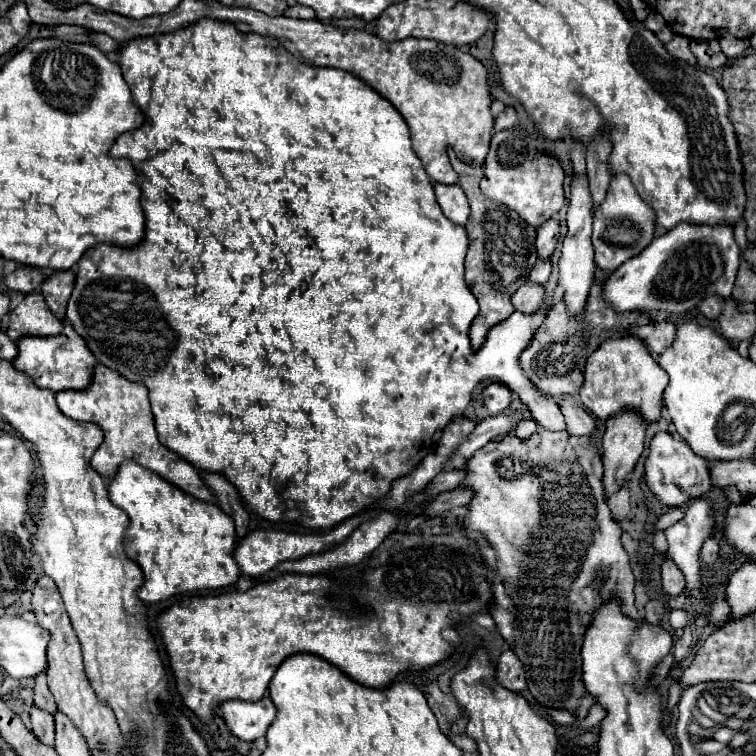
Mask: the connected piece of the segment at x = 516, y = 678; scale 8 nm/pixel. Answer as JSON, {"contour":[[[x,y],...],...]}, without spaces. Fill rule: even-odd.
{"contour":[[[504,650],[502,656],[498,658],[498,680],[508,690],[514,690],[514,692],[526,690],[524,666],[512,650]]]}

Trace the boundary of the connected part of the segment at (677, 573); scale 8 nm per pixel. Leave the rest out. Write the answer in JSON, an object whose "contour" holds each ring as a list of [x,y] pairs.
{"contour":[[[670,558],[662,562],[662,584],[670,596],[678,596],[684,590],[684,574]]]}

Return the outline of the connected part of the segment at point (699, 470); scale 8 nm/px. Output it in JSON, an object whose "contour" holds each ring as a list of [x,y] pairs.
{"contour":[[[658,432],[650,442],[650,454],[646,458],[646,482],[650,490],[660,498],[660,502],[668,506],[680,506],[688,498],[702,496],[710,490],[710,470],[708,462],[694,454],[692,448],[684,442],[672,436],[670,432]]]}

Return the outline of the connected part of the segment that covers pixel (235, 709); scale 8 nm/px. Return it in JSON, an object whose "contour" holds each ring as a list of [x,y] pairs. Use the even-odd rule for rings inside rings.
{"contour":[[[268,696],[260,698],[258,702],[230,700],[224,702],[220,708],[230,732],[246,742],[266,736],[266,730],[276,716],[276,706]]]}

